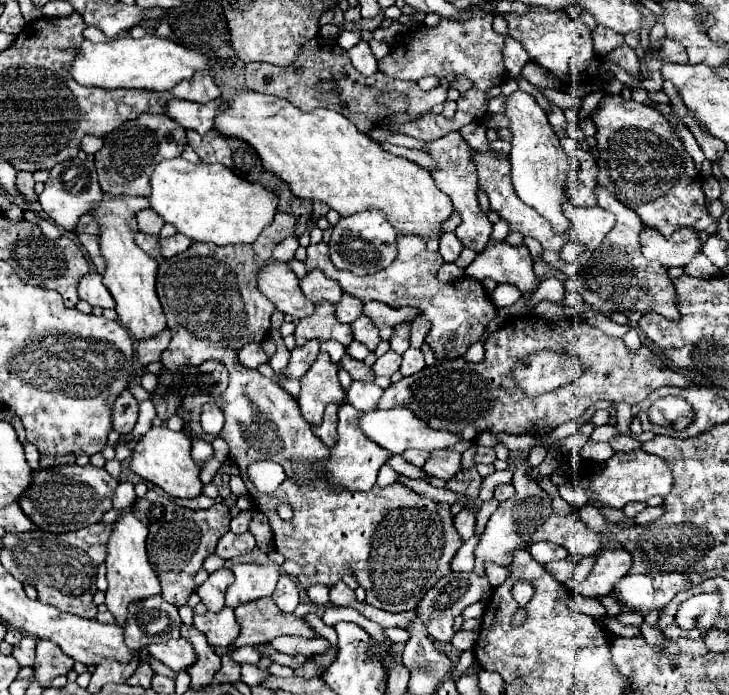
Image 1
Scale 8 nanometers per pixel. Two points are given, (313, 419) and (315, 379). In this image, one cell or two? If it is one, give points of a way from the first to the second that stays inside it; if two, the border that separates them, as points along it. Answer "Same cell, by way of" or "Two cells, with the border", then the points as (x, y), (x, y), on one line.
Same cell, by way of (308, 399)

